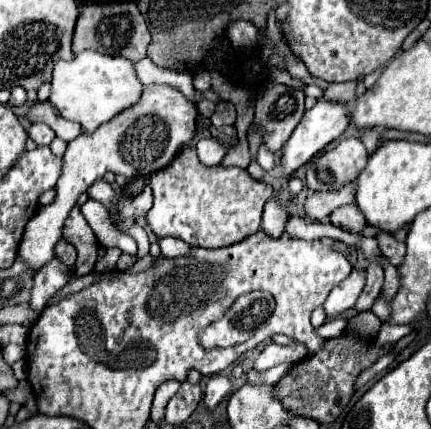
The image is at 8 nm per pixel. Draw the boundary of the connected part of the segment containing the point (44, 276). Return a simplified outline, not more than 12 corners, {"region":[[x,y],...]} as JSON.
{"region":[[59,259],[37,271],[29,307],[39,315],[67,283]]}

